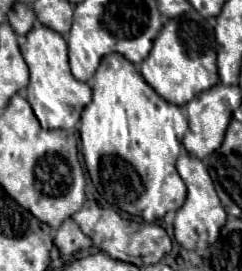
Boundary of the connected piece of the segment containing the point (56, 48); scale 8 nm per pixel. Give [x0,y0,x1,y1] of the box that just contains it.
[19,24,91,130]

